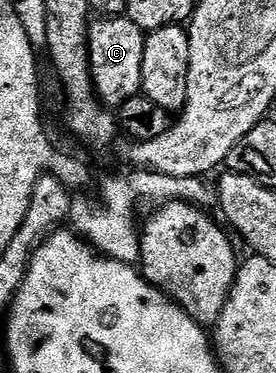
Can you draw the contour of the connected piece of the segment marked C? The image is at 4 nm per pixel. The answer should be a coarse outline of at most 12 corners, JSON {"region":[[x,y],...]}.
{"region":[[123,17],[88,27],[96,94],[142,93],[145,30]]}

